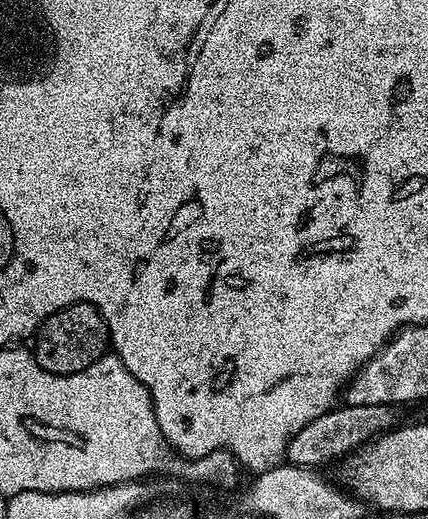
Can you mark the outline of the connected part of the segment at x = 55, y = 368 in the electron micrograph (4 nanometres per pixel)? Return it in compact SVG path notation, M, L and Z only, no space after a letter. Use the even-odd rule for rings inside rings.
M74 304L57 310L39 325L34 337L33 355L42 368L53 374L73 374L85 370L109 352L107 323L91 304Z

